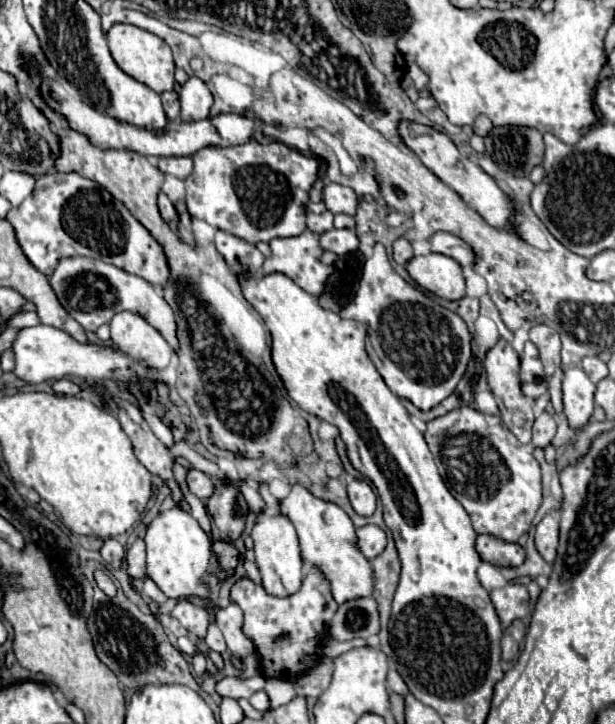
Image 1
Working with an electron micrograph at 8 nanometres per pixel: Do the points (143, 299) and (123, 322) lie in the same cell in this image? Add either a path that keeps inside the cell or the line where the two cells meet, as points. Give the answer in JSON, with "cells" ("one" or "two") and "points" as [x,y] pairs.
{"cells":"two","points":[[110,323],[115,314],[125,310],[139,314],[151,326],[154,326],[155,330],[158,330],[169,343],[169,346],[176,351]]}

